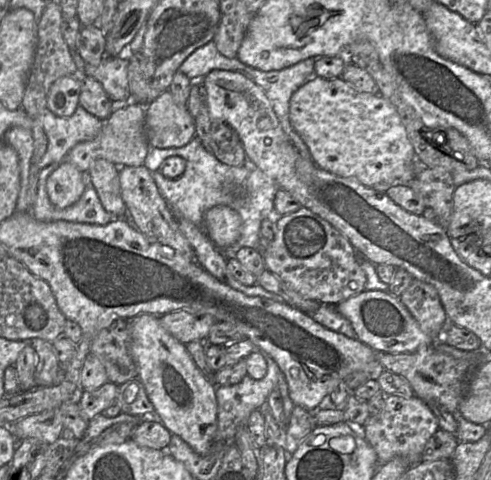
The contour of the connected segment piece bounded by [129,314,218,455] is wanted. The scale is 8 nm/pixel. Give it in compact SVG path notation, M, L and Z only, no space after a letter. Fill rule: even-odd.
M141 314L129 321L131 352L155 413L161 423L181 437L198 454L206 454L217 430L215 384L195 365L186 344L174 338L160 323L160 316Z

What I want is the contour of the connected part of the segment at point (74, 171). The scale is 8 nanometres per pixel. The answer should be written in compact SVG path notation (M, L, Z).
M69 162L59 163L46 182L50 202L58 209L73 205L85 191L86 176Z

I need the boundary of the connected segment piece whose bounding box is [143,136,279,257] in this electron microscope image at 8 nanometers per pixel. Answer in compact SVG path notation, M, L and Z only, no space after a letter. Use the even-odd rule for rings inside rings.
M196 136L180 148L159 149L150 147L143 165L153 173L156 185L175 215L182 216L194 225L202 228L205 213L215 206L227 206L235 210L241 219L242 227L239 239L224 251L227 257L233 257L242 247L263 250L260 237L263 220L277 218L274 215L274 199L279 188L274 179L254 167L246 158L245 164L231 167L221 163L208 152ZM172 156L185 159L186 167L182 176L169 179L160 172L163 161Z

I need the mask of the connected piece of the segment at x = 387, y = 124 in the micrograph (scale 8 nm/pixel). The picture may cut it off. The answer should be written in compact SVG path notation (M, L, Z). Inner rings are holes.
M313 75L308 81L301 85L291 96L289 104L289 121L294 131L300 136L302 141L308 147L313 163L320 169L331 172L341 177L352 177L367 187L376 189L379 192L385 192L389 187L403 184L409 185L413 177L421 170L428 168L420 165L415 157L411 142L408 138L404 124L395 109L395 107L383 96L377 94L368 94L358 92L349 85L342 77L326 79Z

